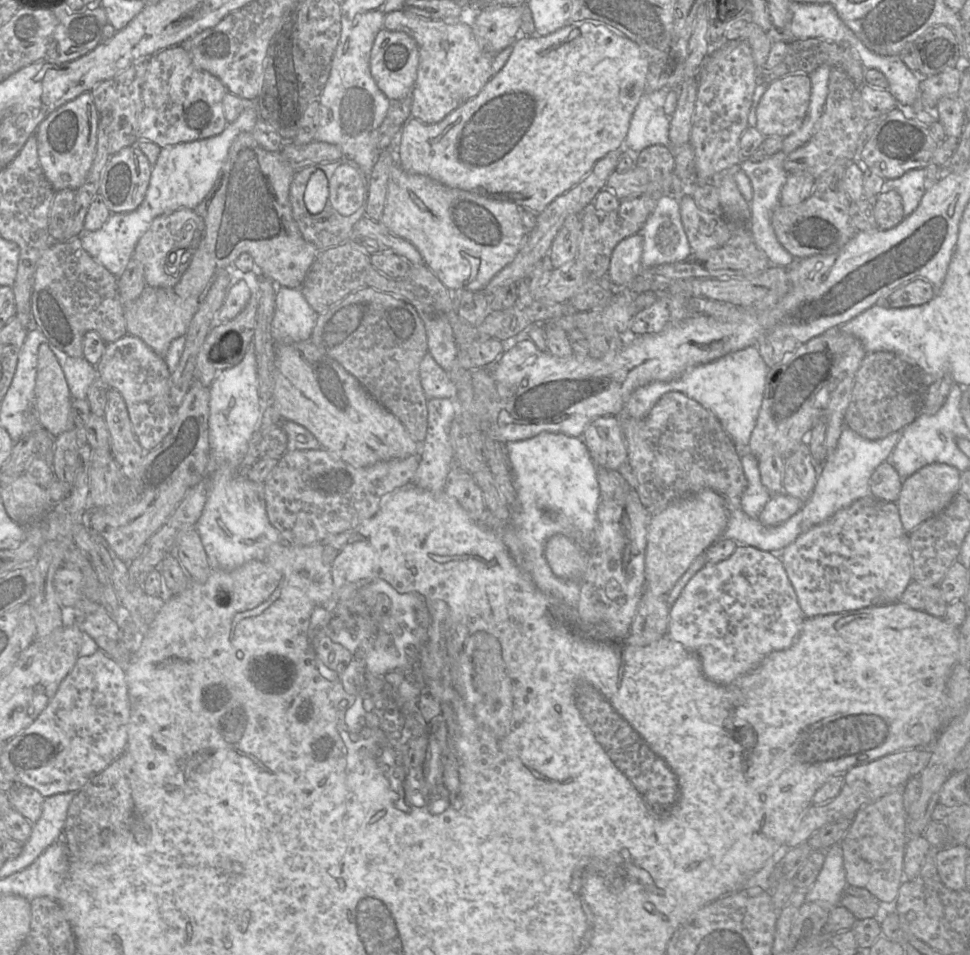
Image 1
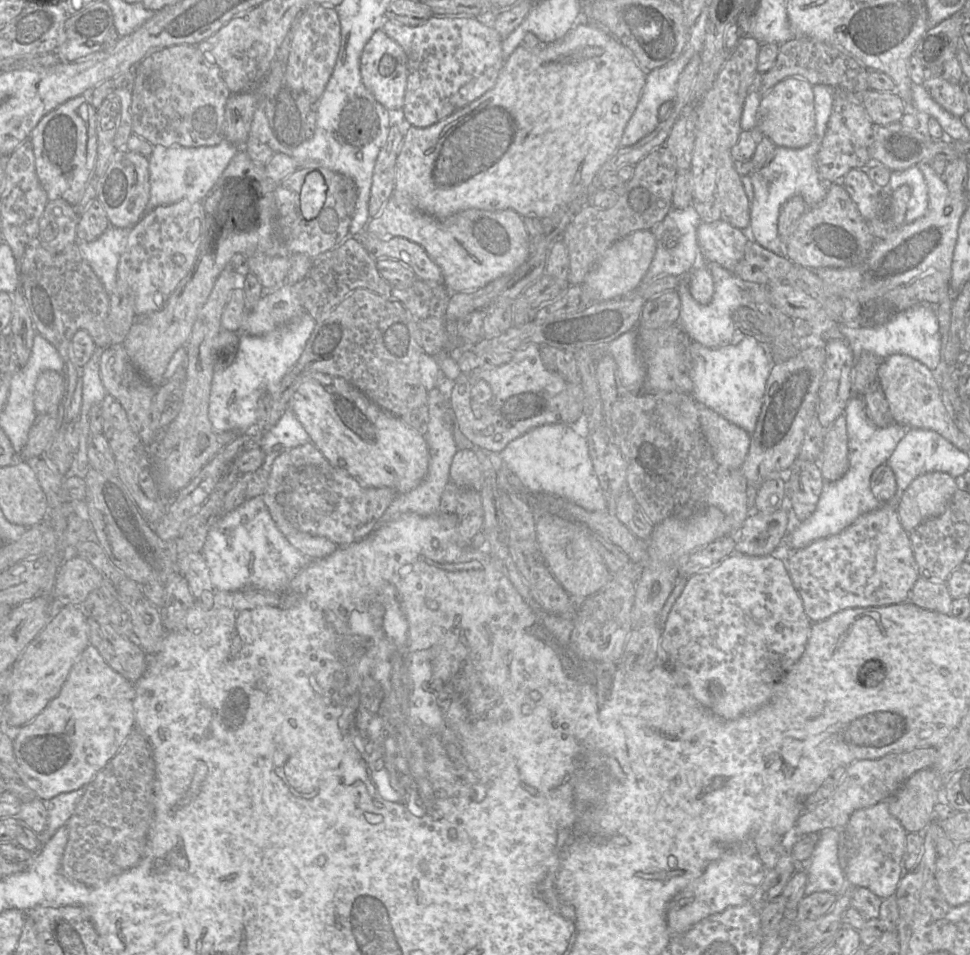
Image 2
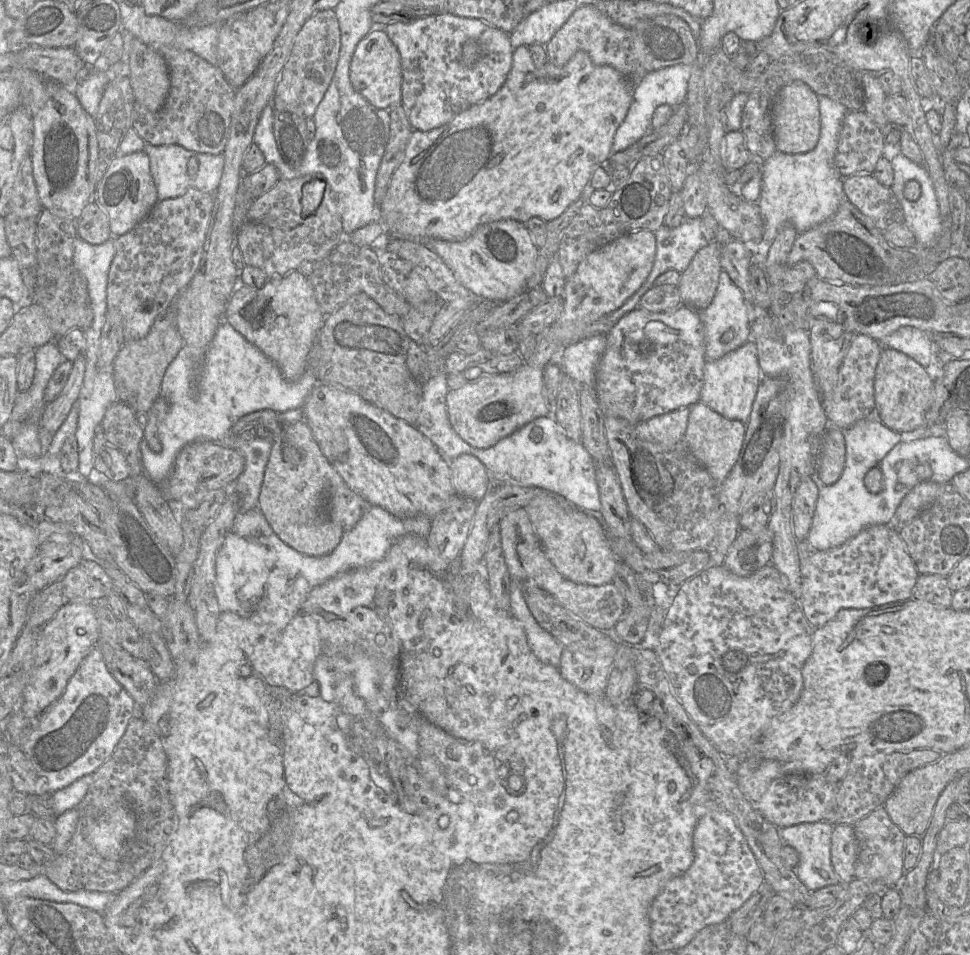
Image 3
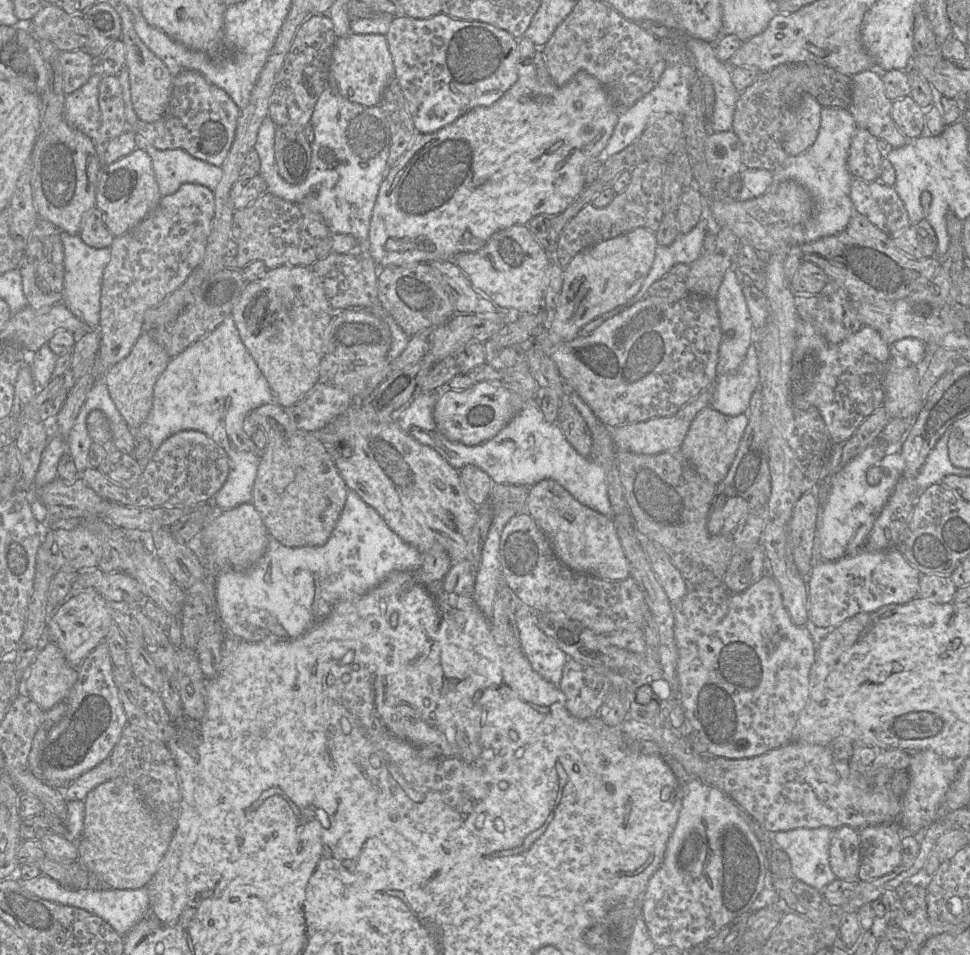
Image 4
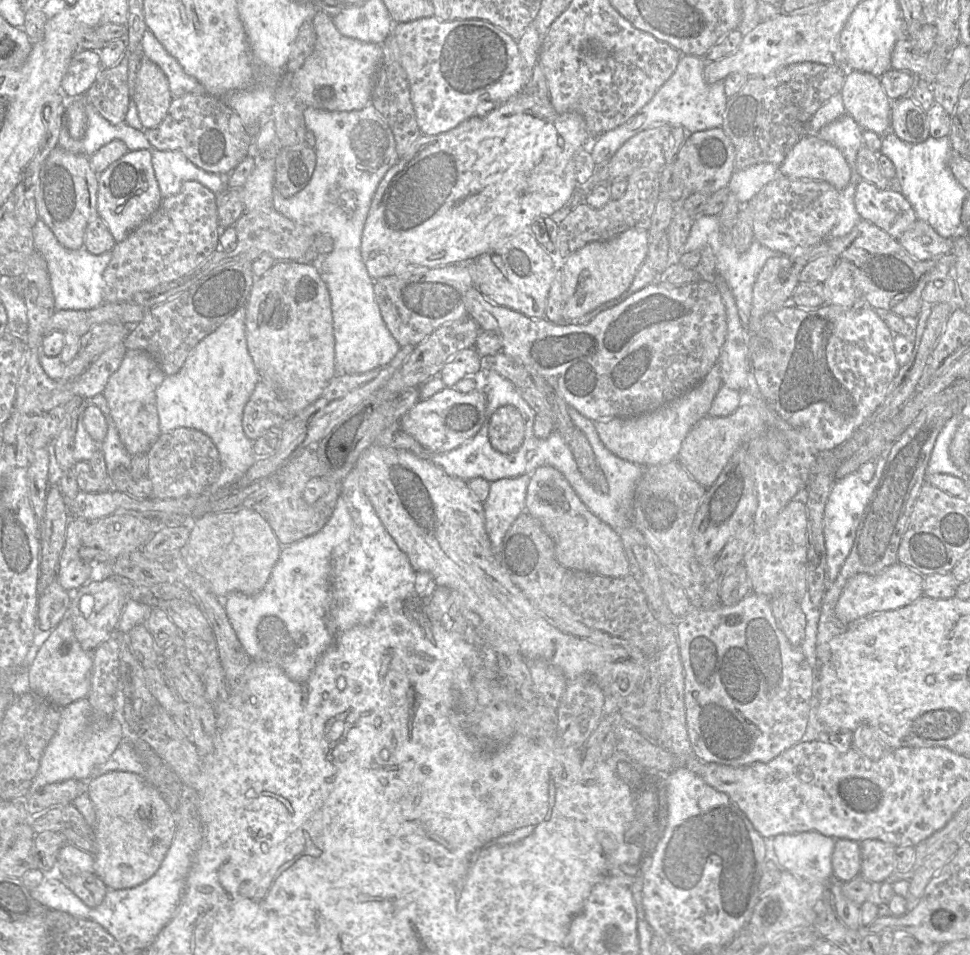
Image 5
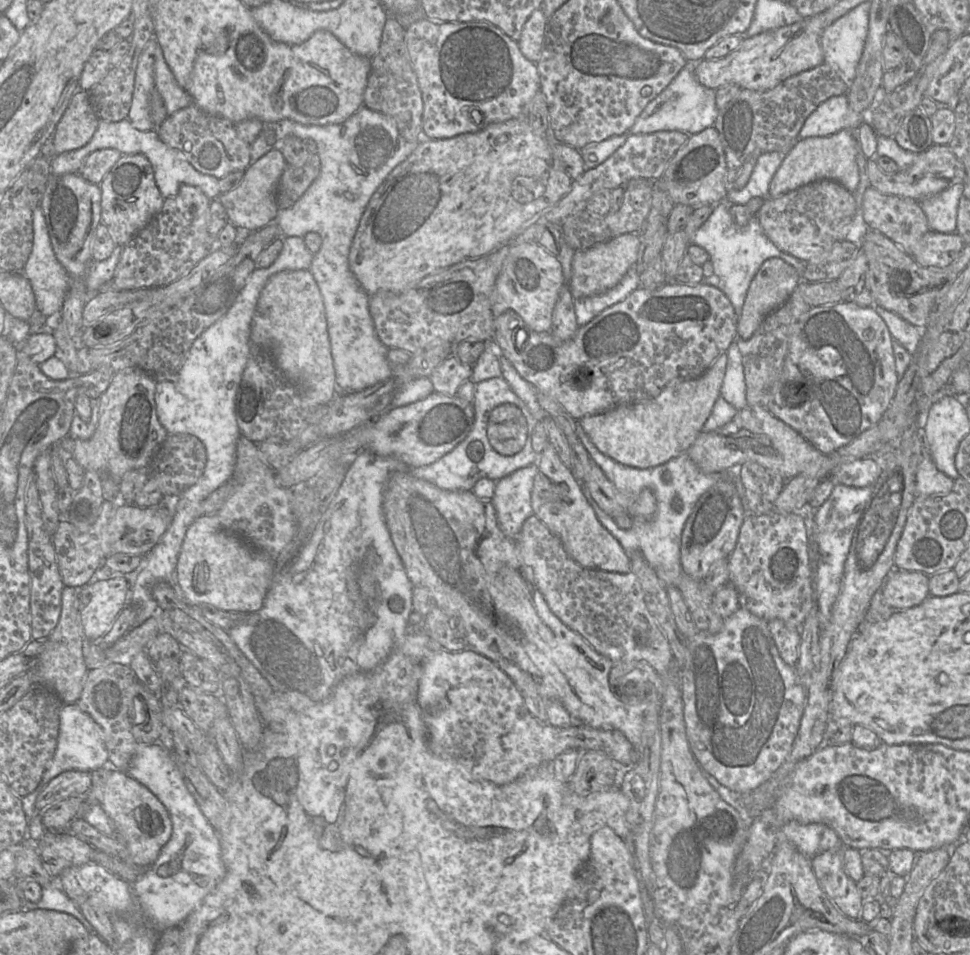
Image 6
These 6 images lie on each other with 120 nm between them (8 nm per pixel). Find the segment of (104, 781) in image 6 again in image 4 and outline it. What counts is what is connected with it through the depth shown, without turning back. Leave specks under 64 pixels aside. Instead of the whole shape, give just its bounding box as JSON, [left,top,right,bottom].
[77,777,174,889]

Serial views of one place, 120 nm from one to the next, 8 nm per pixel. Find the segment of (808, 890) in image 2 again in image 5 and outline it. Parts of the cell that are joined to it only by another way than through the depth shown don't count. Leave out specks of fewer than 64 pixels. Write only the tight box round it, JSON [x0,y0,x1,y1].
[767,831,835,882]

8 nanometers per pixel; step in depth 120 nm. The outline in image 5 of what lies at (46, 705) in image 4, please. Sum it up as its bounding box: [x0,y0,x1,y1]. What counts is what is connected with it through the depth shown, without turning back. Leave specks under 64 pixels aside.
[28,610,93,708]

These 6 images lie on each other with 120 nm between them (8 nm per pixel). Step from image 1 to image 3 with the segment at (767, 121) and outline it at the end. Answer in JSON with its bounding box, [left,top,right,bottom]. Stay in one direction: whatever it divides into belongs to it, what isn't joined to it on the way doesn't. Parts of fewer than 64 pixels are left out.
[771,81,820,154]

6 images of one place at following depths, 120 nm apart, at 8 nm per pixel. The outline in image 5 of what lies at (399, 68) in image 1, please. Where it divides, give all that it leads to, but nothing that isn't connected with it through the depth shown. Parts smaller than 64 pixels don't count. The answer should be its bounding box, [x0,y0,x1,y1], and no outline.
[293,11,383,112]

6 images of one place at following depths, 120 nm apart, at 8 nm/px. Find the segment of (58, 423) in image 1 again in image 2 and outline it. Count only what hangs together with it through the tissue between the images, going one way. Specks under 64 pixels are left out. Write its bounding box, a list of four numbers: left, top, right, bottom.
[34,369,63,414]

